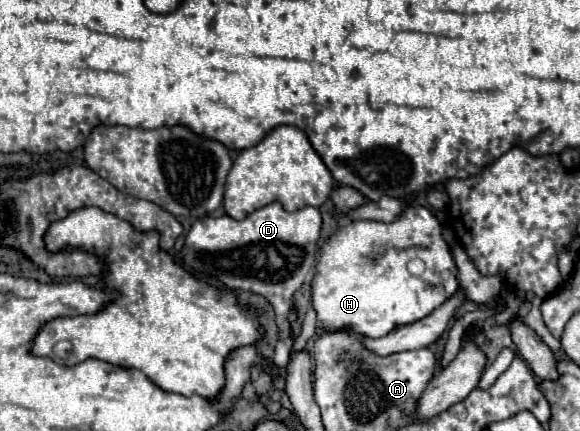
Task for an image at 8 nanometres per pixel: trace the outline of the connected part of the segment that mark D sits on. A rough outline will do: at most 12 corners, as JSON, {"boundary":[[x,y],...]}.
{"boundary":[[276,201],[242,221],[198,219],[178,263],[270,301],[271,362],[290,361],[288,313],[314,269],[322,217]]}

